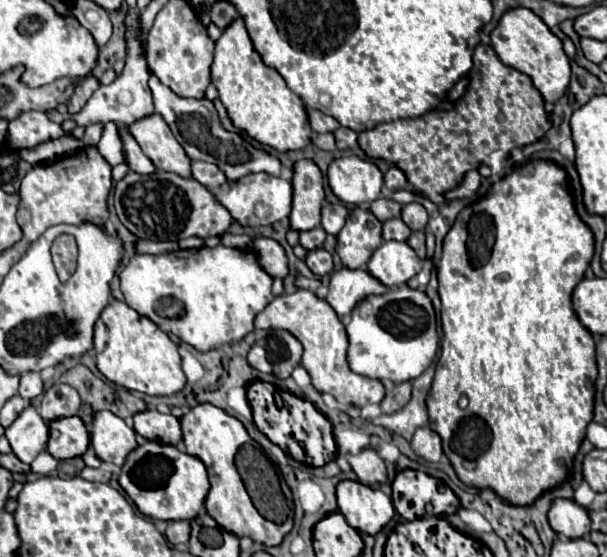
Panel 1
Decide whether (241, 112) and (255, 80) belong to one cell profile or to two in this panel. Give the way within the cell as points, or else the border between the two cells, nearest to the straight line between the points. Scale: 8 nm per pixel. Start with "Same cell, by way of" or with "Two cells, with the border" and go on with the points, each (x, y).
Same cell, by way of (250, 97)

